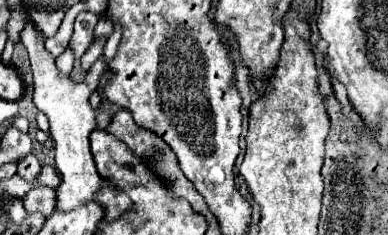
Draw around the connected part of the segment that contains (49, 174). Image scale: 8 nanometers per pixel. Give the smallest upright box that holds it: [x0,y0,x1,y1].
[36,165,60,189]

